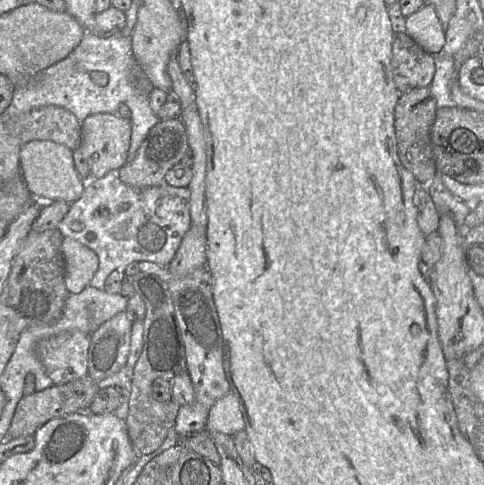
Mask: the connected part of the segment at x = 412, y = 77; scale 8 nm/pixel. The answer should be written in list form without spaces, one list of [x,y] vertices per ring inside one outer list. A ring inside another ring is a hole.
[[[397,33],[392,45],[392,74],[401,93],[429,87],[435,75],[435,57],[408,34]]]

